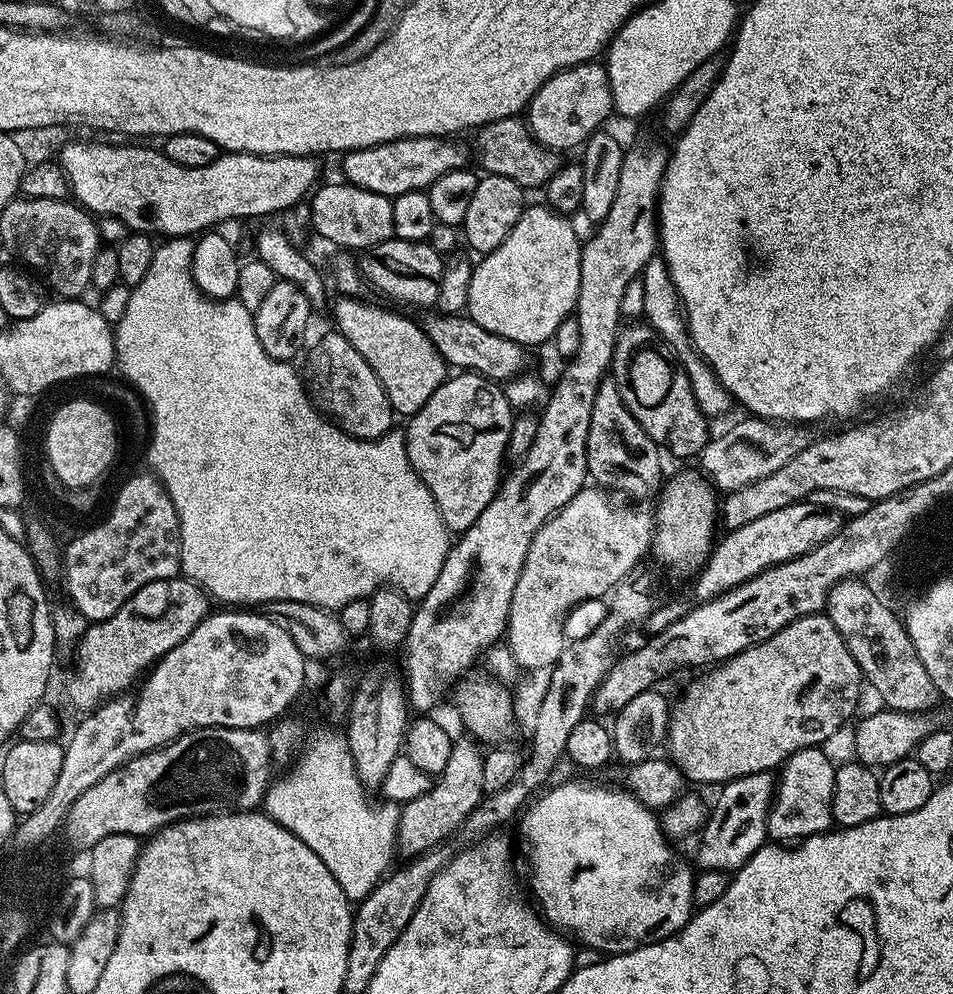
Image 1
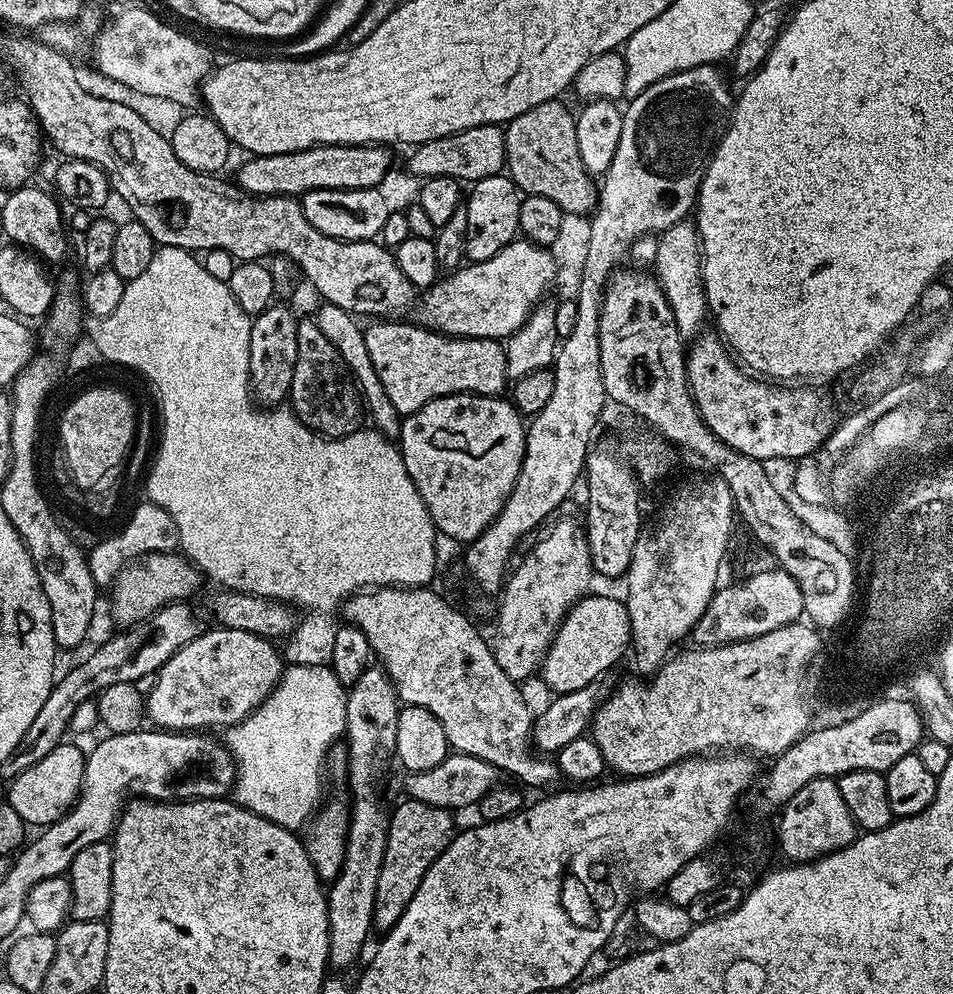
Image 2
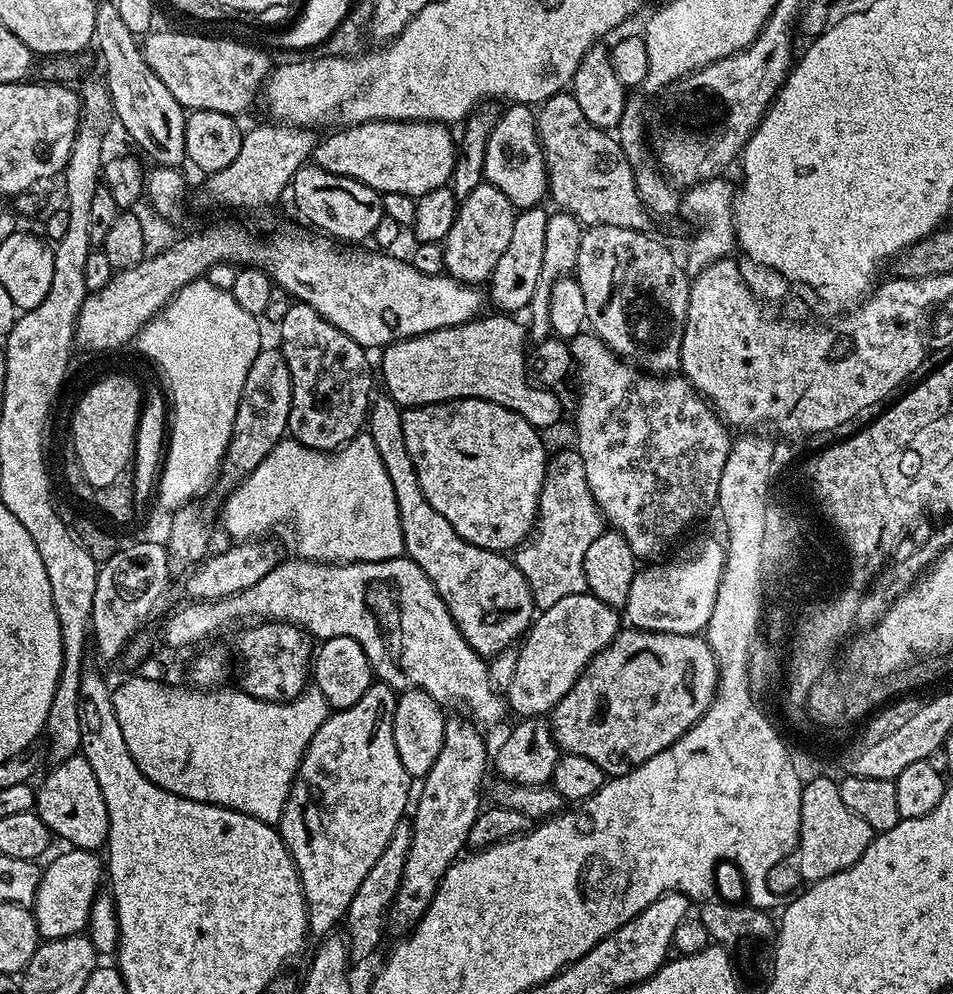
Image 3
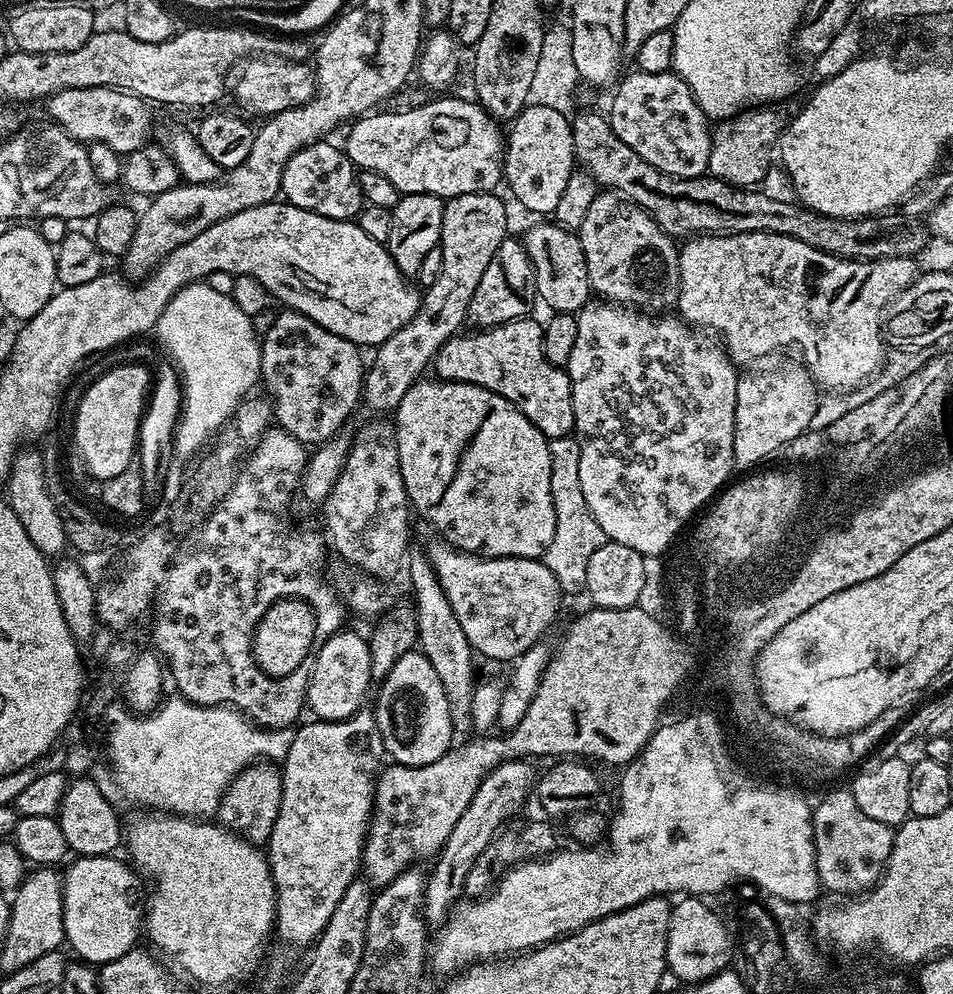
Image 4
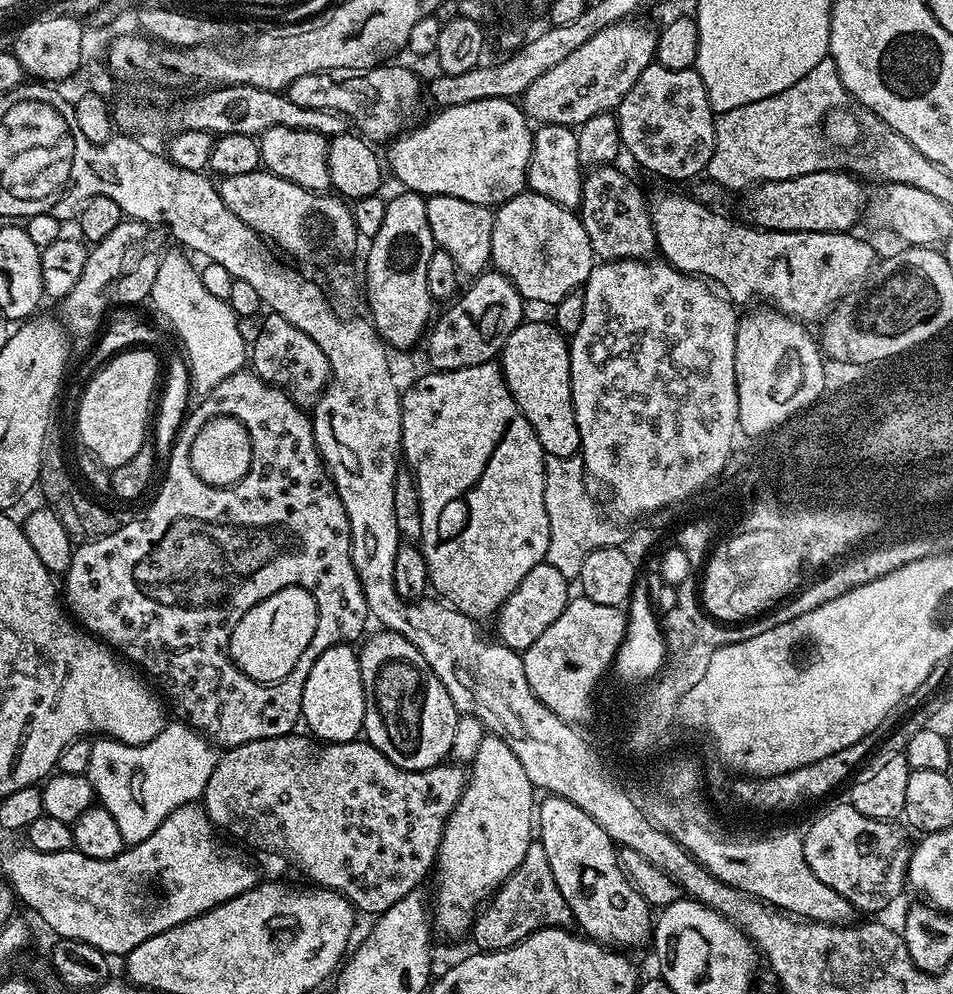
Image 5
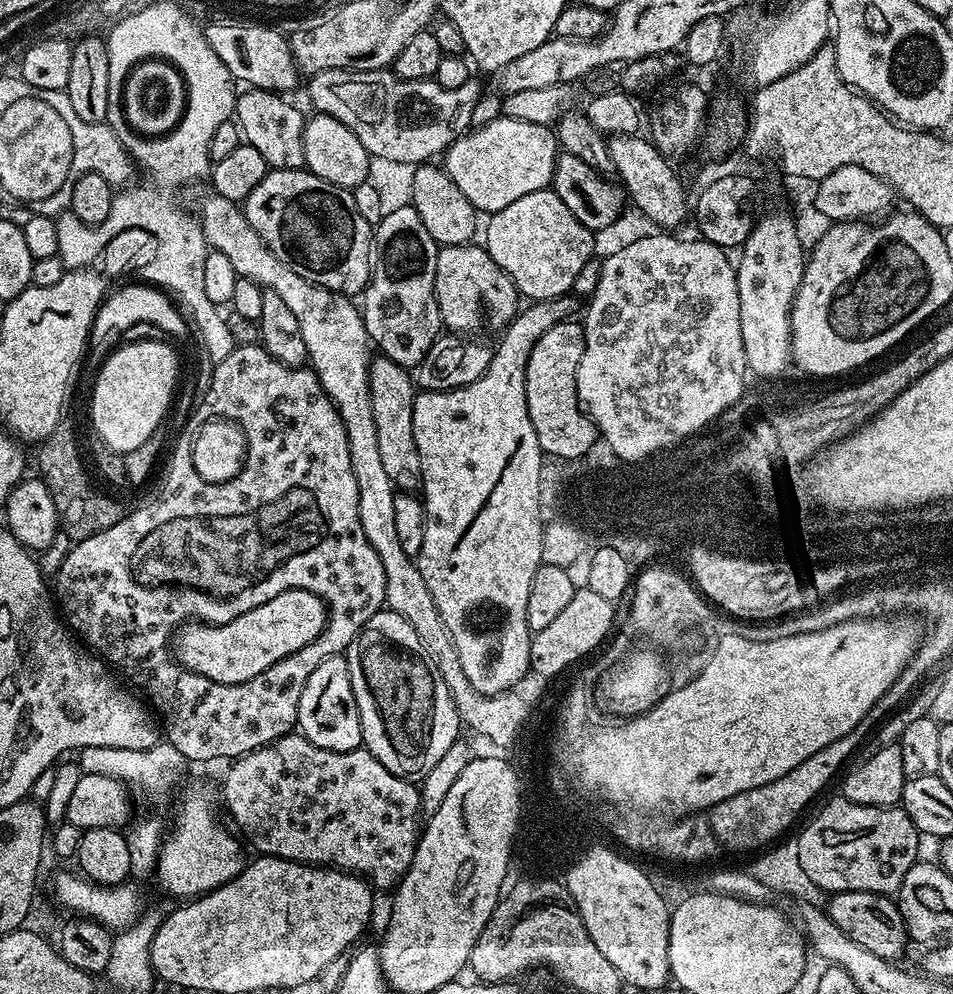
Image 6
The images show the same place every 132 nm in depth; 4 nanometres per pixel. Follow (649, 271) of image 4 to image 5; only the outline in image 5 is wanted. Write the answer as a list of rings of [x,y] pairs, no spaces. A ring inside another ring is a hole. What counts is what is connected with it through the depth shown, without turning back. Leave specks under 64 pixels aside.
[[[616,166],[587,169],[578,215],[590,238],[593,257],[601,261],[643,260],[657,251],[648,200],[640,193],[639,186],[626,173],[619,172]]]

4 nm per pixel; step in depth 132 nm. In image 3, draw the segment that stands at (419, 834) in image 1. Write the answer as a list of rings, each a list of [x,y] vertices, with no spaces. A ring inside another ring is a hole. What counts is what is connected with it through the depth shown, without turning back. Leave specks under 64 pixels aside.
[[[402,822],[396,827],[390,842],[386,842],[386,850],[382,850],[378,862],[370,866],[370,874],[362,878],[362,886],[358,886],[350,902],[346,917],[346,925],[348,924],[346,935],[353,961],[366,959],[379,946],[380,939],[384,936],[384,923],[386,925],[389,923],[392,903],[402,882],[402,870],[406,866],[406,856],[410,850],[413,831],[413,825],[408,822]]]

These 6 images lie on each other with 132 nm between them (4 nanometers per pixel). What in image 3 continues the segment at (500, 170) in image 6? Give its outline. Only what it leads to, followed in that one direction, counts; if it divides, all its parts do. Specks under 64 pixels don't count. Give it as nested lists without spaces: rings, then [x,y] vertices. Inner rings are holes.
[[[371,120],[365,124],[349,124],[336,131],[340,132],[330,133],[325,140],[323,137],[323,139],[317,143],[310,157],[311,163],[318,165],[322,170],[326,170],[330,174],[354,178],[381,194],[397,192],[398,194],[406,194],[407,196],[415,196],[417,198],[435,188],[443,188],[451,181],[452,167],[454,165],[454,136],[452,140],[453,129],[447,124],[435,124],[433,120]]]

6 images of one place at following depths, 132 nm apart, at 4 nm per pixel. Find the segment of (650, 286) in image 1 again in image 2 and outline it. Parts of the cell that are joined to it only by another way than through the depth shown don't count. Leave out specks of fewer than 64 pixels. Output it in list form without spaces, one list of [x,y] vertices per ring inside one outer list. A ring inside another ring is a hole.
[[[685,218],[670,226],[665,232],[659,233],[658,237],[654,275],[666,294],[666,302],[670,302],[670,310],[674,314],[674,322],[678,326],[680,335],[685,338],[695,338],[701,335],[700,326],[704,320],[706,322],[706,317],[709,315],[708,299],[704,293],[700,236],[696,232],[695,223]]]

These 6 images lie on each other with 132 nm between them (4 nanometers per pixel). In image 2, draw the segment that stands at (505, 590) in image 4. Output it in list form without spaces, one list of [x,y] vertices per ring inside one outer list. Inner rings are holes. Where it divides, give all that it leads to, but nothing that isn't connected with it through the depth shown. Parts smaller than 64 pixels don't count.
[[[324,302],[319,305],[321,308],[314,313],[314,319],[318,330],[326,334],[326,339],[334,345],[334,350],[342,354],[344,365],[351,372],[356,387],[362,393],[362,403],[366,409],[367,419],[372,419],[371,427],[383,436],[396,438],[400,435],[401,415],[398,410],[394,410],[394,402],[386,398],[386,390],[382,390],[382,382],[378,382],[378,374],[374,374],[374,362],[370,362],[370,354],[366,350],[366,338],[364,337],[364,328],[361,321],[353,316],[351,312],[342,310],[342,306]]]

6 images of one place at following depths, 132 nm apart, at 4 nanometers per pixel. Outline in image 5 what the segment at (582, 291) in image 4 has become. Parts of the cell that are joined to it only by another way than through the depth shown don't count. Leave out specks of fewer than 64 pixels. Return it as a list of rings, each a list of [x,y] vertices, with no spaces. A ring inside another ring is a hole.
[[[531,190],[519,192],[505,204],[499,205],[494,212],[494,234],[490,238],[492,251],[491,267],[501,272],[516,287],[525,301],[554,306],[566,294],[583,289],[594,267],[594,257],[590,238],[584,229],[579,215],[571,208],[558,206],[550,198]]]

